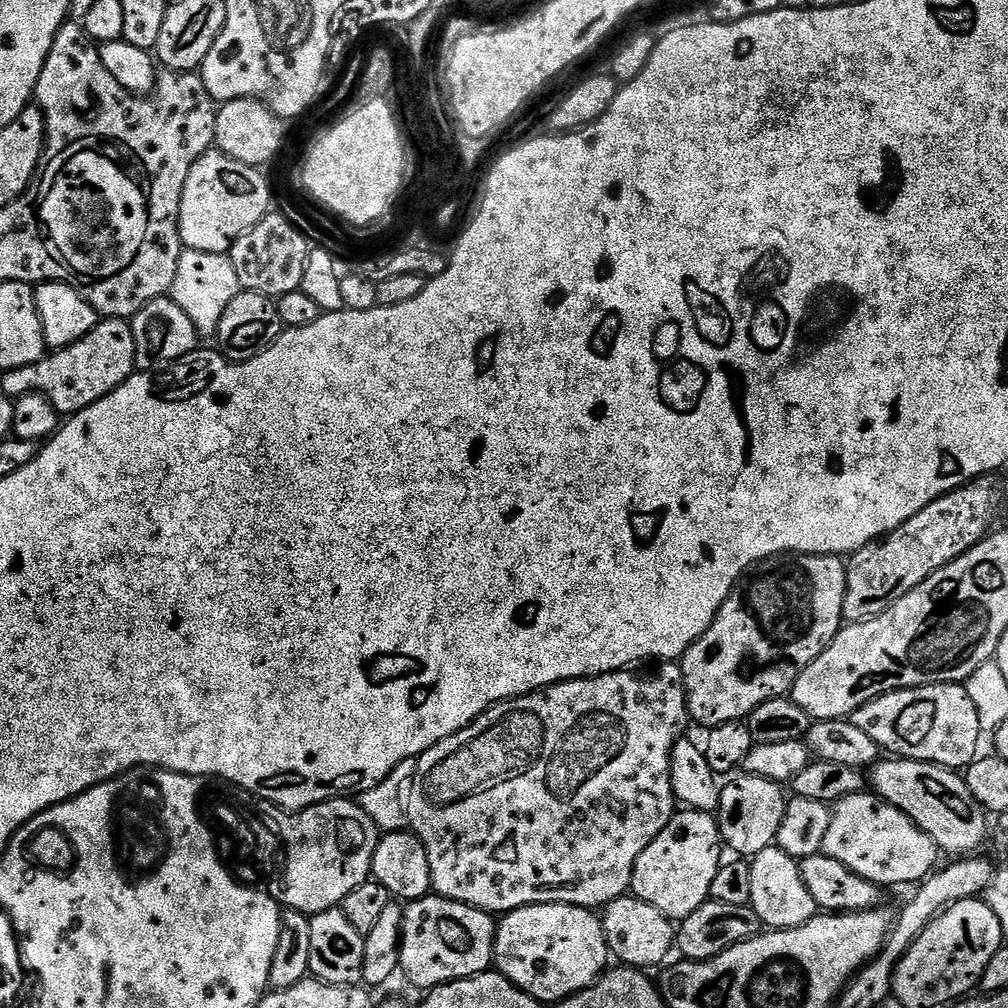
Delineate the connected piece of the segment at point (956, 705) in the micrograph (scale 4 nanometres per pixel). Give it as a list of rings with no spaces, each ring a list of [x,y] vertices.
[[[924,684],[921,688],[903,688],[897,692],[887,692],[884,696],[866,702],[857,712],[852,713],[851,720],[858,730],[870,734],[874,742],[885,753],[895,754],[905,760],[921,760],[937,764],[943,768],[963,770],[979,755],[978,746],[983,732],[978,721],[978,710],[970,699],[964,684]]]

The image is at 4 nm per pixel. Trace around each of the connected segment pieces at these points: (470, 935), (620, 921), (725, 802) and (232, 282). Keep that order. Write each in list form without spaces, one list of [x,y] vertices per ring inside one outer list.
[[[435,894],[424,896],[421,900],[413,900],[404,908],[404,921],[400,935],[400,972],[416,988],[431,990],[440,988],[455,980],[465,980],[489,971],[493,967],[496,955],[496,926],[493,913],[484,912],[462,902],[454,902],[450,898],[442,898]]]
[[[625,894],[614,902],[604,905],[602,909],[604,937],[608,951],[616,956],[621,965],[641,970],[652,970],[655,964],[663,965],[671,952],[674,952],[677,925],[668,919],[662,910],[654,910],[650,902],[642,902],[636,896]]]
[[[736,774],[729,780],[732,781],[728,785],[725,783],[720,790],[720,839],[727,847],[729,844],[736,851],[733,853],[737,857],[751,858],[775,845],[778,826],[782,824],[786,792],[781,785],[761,776]]]
[[[189,248],[181,251],[178,258],[178,270],[174,270],[170,299],[182,306],[186,318],[190,318],[190,322],[196,327],[197,337],[212,338],[218,330],[218,322],[222,322],[222,314],[226,314],[226,306],[234,302],[241,290],[238,274],[234,274],[231,255]]]

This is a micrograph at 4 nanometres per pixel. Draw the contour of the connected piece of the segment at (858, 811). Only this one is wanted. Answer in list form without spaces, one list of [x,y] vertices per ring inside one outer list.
[[[837,802],[831,805],[832,817],[830,830],[826,830],[826,842],[823,855],[842,862],[854,874],[866,878],[870,882],[881,886],[887,884],[912,884],[919,885],[928,879],[937,867],[938,849],[930,834],[923,832],[909,816],[904,816],[902,810],[883,802],[876,804],[852,804],[856,802]]]

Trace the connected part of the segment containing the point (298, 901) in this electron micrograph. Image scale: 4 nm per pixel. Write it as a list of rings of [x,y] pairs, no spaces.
[[[355,799],[323,800],[321,804],[312,804],[291,814],[283,808],[277,808],[274,804],[265,803],[263,807],[263,819],[271,818],[277,821],[289,843],[292,863],[289,864],[288,870],[286,893],[288,908],[303,912],[305,916],[311,918],[319,912],[341,907],[346,894],[350,894],[350,890],[355,890],[357,886],[362,886],[362,882],[366,882],[371,877],[374,850],[378,846],[382,833],[374,821],[360,809]]]

